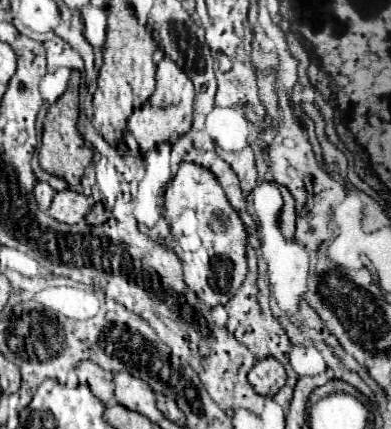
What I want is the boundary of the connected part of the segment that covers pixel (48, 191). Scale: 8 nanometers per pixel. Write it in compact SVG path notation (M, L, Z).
M37 181L37 185L35 185L35 199L37 199L37 205L39 205L41 211L49 209L53 195L55 195L55 189L49 183Z

